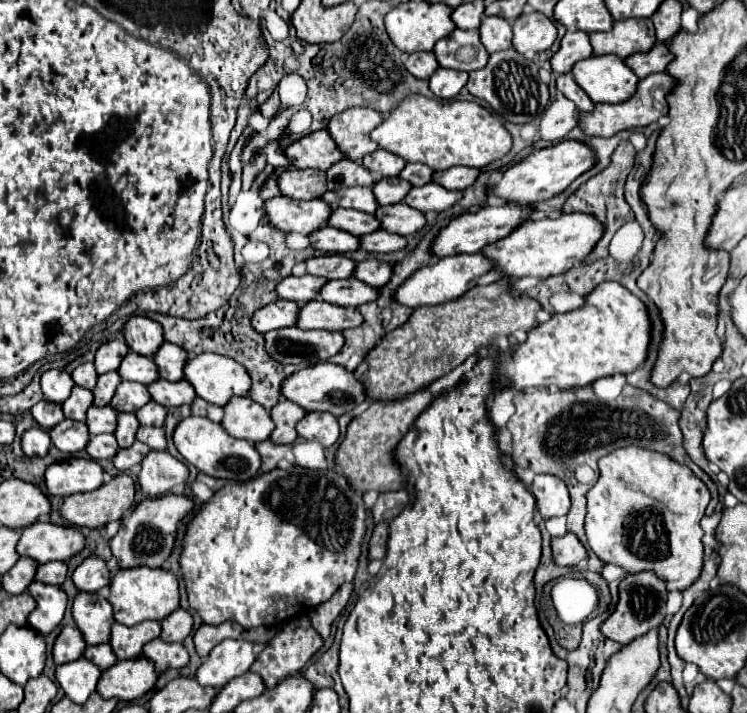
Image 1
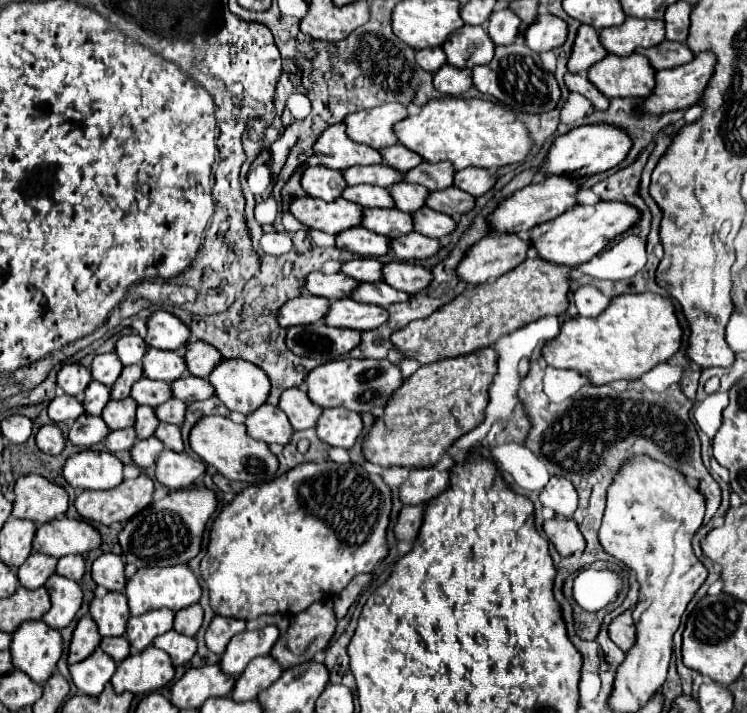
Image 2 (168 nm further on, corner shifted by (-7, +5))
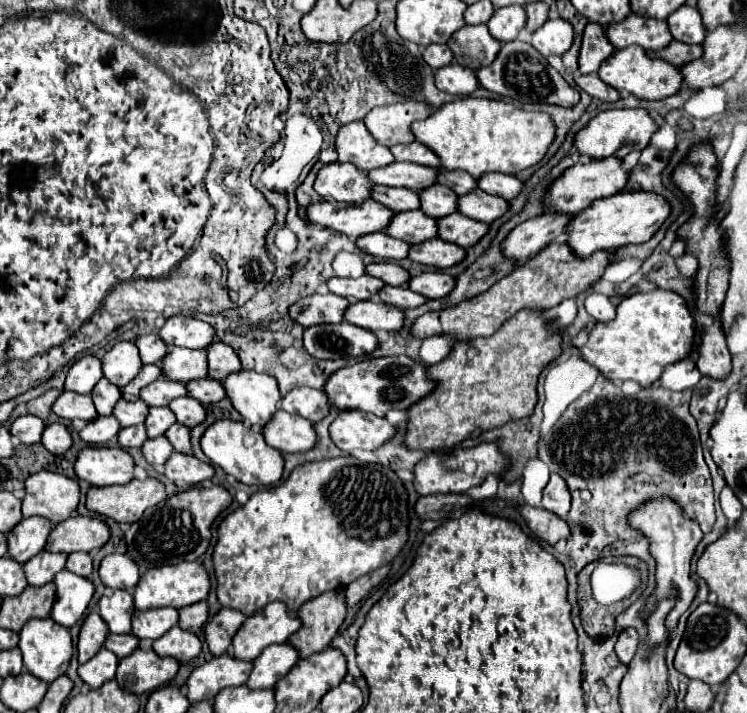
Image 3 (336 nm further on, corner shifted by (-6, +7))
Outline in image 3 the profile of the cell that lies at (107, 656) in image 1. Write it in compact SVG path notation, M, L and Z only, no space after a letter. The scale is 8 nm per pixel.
M109 633L107 639L105 639L105 649L113 651L119 659L131 655L137 647L139 647L139 639L133 633L129 633L129 635L113 635L113 633Z

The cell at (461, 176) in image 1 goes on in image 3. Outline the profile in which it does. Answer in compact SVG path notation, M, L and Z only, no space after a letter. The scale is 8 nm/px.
M487 173L477 183L479 183L479 189L483 189L491 195L499 195L507 201L515 199L523 189L523 181L517 179L515 175L507 175L507 173Z

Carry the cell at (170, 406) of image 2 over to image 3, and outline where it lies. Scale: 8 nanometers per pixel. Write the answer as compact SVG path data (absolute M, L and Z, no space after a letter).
M179 397L177 401L171 401L169 407L175 413L177 421L185 427L195 427L195 425L203 423L205 417L207 417L205 405L201 405L193 397Z

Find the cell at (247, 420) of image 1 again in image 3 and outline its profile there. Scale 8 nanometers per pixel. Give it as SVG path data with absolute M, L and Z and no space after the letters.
M287 411L275 413L275 417L263 427L263 437L281 453L305 453L317 443L315 425Z

